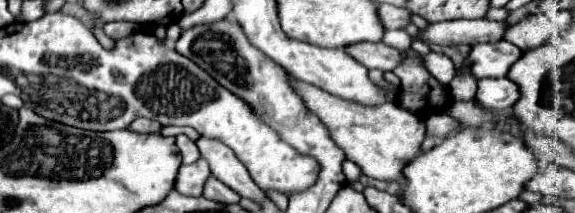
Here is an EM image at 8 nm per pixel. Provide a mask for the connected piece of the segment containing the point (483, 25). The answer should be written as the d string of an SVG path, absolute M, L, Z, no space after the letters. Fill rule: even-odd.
M475 19L475 21L441 21L431 23L423 33L425 43L437 45L477 45L489 43L493 39L503 39L505 31L509 29L507 21L489 21L489 19Z

